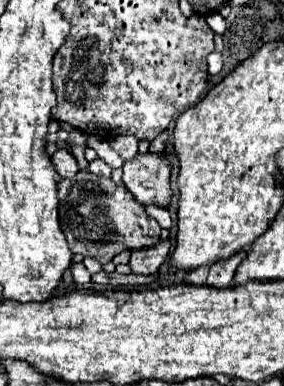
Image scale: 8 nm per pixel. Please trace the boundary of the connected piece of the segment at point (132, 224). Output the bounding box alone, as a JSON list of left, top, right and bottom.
[58,170,162,264]

